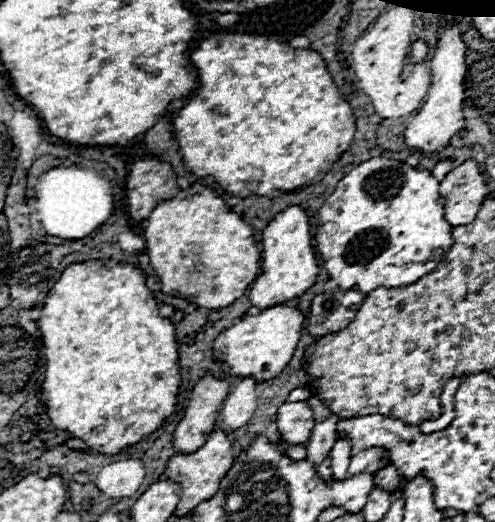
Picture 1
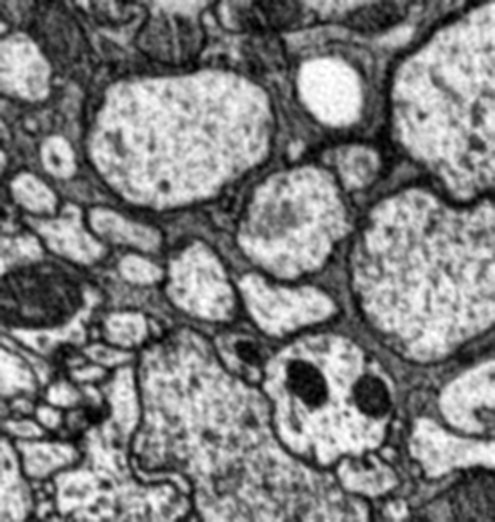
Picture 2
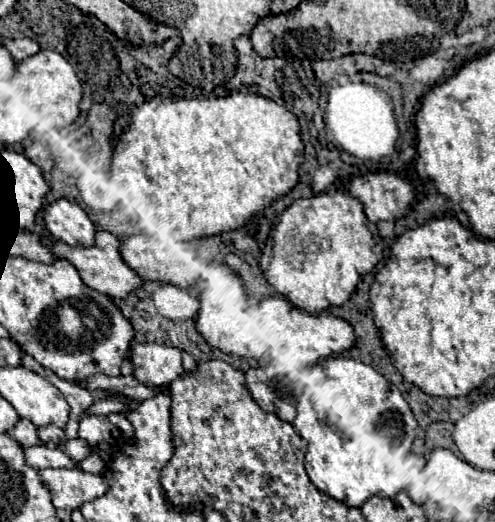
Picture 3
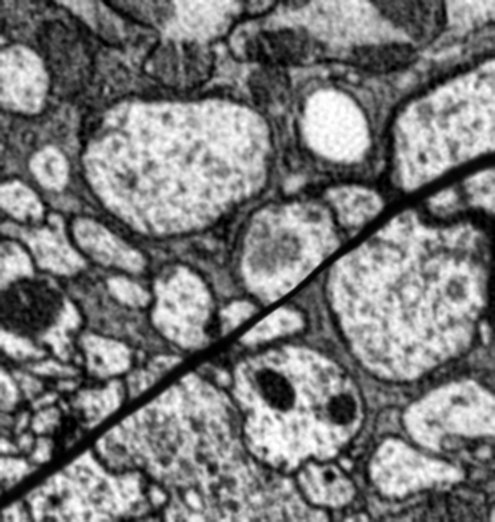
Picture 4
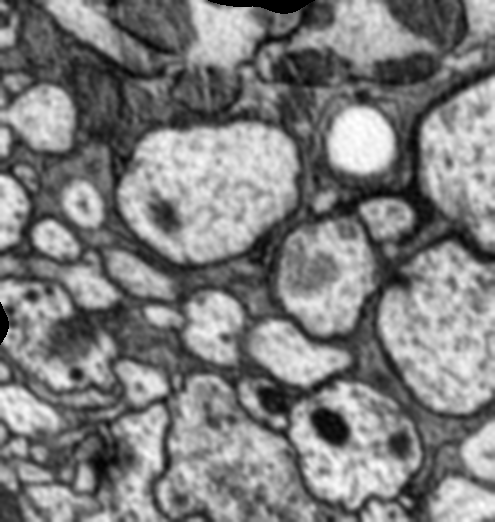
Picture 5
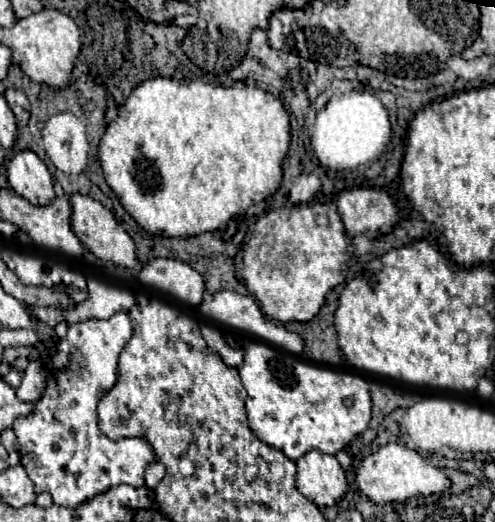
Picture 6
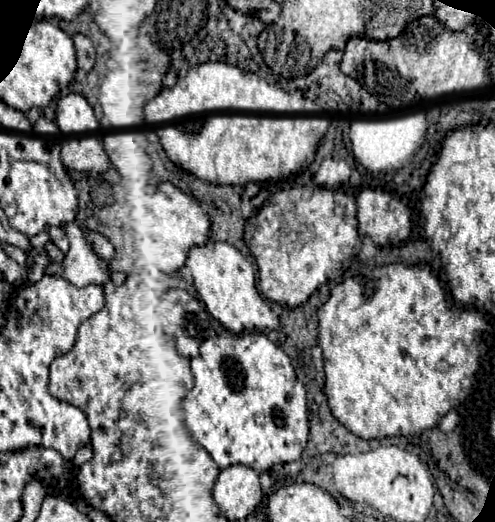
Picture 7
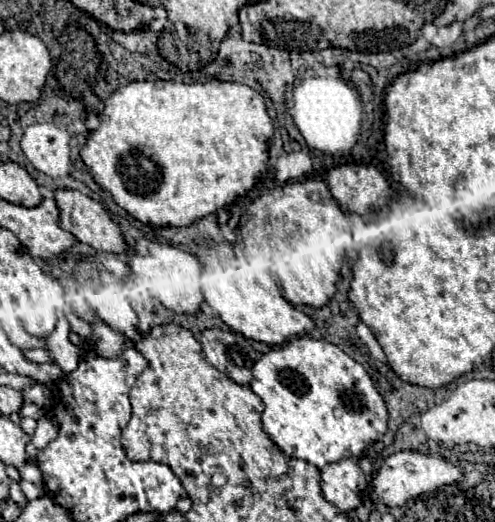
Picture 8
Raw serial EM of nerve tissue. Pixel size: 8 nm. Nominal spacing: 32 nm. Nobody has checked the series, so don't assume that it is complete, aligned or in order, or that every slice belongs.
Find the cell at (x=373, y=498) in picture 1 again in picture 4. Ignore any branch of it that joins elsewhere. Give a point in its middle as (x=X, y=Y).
(x=25, y=441)

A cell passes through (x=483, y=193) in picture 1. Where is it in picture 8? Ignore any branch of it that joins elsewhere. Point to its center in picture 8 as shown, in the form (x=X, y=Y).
(x=344, y=483)

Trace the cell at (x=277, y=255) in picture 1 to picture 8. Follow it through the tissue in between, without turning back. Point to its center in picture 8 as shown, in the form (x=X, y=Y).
(x=250, y=303)

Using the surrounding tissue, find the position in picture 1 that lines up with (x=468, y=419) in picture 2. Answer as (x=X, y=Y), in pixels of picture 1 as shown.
(x=412, y=89)

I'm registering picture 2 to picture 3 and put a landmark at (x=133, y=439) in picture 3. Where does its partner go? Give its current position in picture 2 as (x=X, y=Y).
(x=101, y=406)

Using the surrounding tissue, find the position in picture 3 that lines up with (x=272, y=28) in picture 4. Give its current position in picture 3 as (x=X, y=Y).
(x=297, y=26)

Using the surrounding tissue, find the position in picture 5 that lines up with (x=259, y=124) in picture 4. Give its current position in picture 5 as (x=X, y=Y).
(x=288, y=144)

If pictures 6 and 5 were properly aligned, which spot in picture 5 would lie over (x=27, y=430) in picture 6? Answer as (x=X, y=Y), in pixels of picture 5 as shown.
(x=88, y=521)

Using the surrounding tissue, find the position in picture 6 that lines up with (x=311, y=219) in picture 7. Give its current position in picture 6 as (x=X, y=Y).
(x=296, y=238)

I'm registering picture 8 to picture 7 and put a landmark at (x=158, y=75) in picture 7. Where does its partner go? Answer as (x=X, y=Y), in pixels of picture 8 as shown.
(x=80, y=122)

